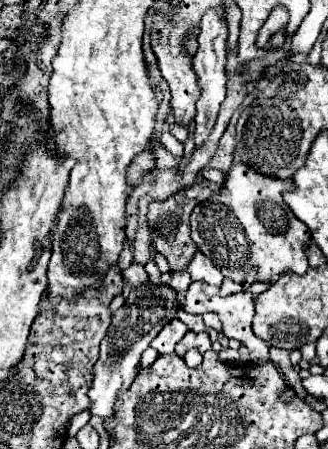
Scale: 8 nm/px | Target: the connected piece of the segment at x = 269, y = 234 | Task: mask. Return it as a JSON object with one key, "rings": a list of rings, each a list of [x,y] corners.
{"rings":[[[232,163],[220,193],[194,207],[190,215],[190,235],[224,277],[240,283],[246,271],[258,269],[258,281],[274,283],[286,271],[306,273],[308,257],[304,247],[310,243],[310,231],[294,217],[290,207],[286,207],[282,191],[288,189],[294,189],[292,179],[270,179],[246,167],[246,163]]]}

